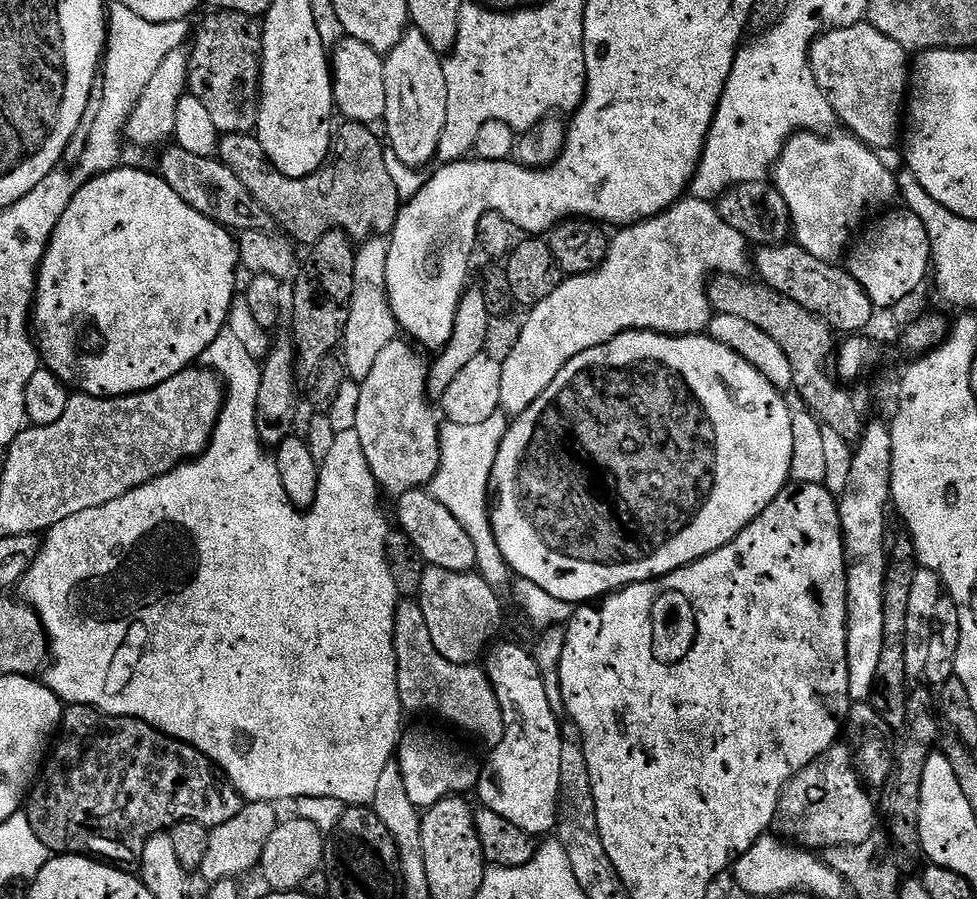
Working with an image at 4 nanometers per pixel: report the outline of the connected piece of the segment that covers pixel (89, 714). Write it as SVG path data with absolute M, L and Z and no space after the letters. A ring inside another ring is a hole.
M85 704L67 705L64 709L64 719L60 721L58 739L55 744L56 749L53 750L52 757L49 760L47 757L36 783L32 785L26 796L26 815L30 826L34 826L34 834L38 834L38 838L52 854L91 854L93 857L103 858L108 862L132 866L139 861L142 850L150 837L170 830L175 824L181 824L184 820L193 820L209 830L217 828L222 826L222 822L230 822L230 818L234 818L234 814L241 812L246 803L238 789L228 780L227 774L209 756L202 754L194 745L182 742L173 736L167 736L166 733L158 731L154 726L133 716L111 716Z

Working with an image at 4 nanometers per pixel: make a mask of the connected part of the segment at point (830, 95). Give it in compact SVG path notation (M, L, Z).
M867 22L859 24L851 24L849 28L830 28L820 33L815 40L812 41L812 49L808 55L814 70L814 78L818 82L818 86L822 90L822 94L826 94L826 98L830 102L830 106L836 111L836 119L842 125L845 124L847 131L855 136L857 140L861 140L863 144L867 144L873 150L881 150L880 148L892 148L896 144L896 139L902 136L902 117L906 112L906 97L910 87L910 56L905 52L902 46L898 46L898 42L894 42L894 38L886 38L886 34L882 34L876 27Z

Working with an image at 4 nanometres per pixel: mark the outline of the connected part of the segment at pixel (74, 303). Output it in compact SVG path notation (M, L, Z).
M121 166L112 172L102 172L99 176L85 179L70 206L66 206L66 214L58 222L54 234L48 243L44 260L40 264L40 275L36 278L36 299L34 301L34 324L40 327L38 335L38 351L43 367L71 386L77 393L85 396L133 396L135 392L149 392L162 382L174 378L184 368L193 367L200 355L218 338L218 334L228 322L228 311L236 289L236 268L241 267L238 240L231 231L210 218L198 214L155 171L143 172L140 168Z

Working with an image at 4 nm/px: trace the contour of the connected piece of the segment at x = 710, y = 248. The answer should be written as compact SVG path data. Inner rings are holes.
M681 198L677 204L667 208L662 214L652 216L649 220L641 220L639 224L621 227L617 232L620 233L611 237L606 258L593 272L561 279L558 290L554 290L554 294L550 294L550 298L546 298L546 302L531 305L529 312L532 313L529 314L528 321L525 322L524 329L521 330L520 337L516 340L516 345L509 350L508 357L503 357L500 366L502 370L500 407L508 413L509 417L521 416L538 398L538 394L542 394L542 390L546 390L546 386L550 386L550 382L554 382L554 378L558 378L562 366L566 366L571 360L578 358L578 354L582 354L594 346L602 346L606 342L610 342L618 334L623 332L661 332L667 336L694 336L703 333L714 315L712 306L708 301L708 281L717 274L747 277L750 272L750 245L748 241L744 239L742 234L738 234L738 230L734 230L734 226L730 226L730 222L726 222L720 216L719 207L707 200Z

